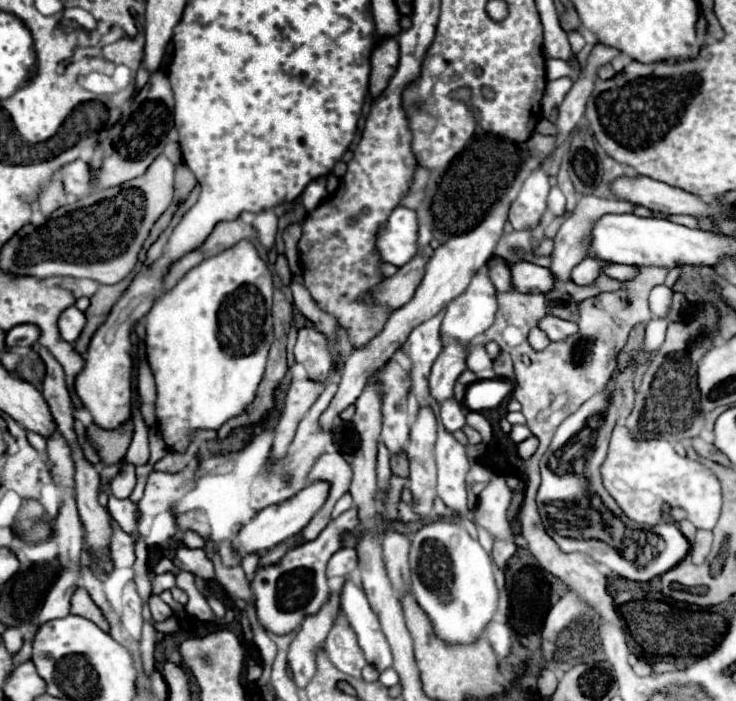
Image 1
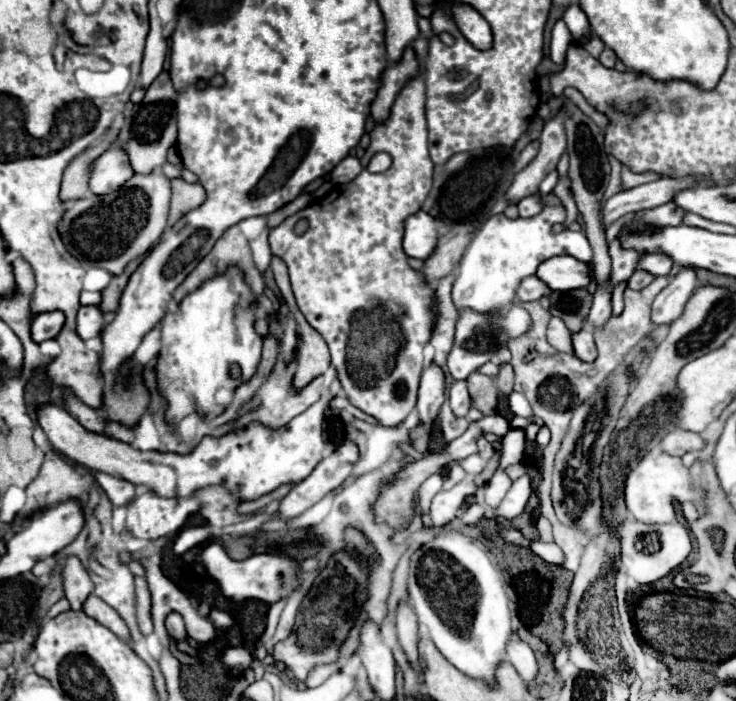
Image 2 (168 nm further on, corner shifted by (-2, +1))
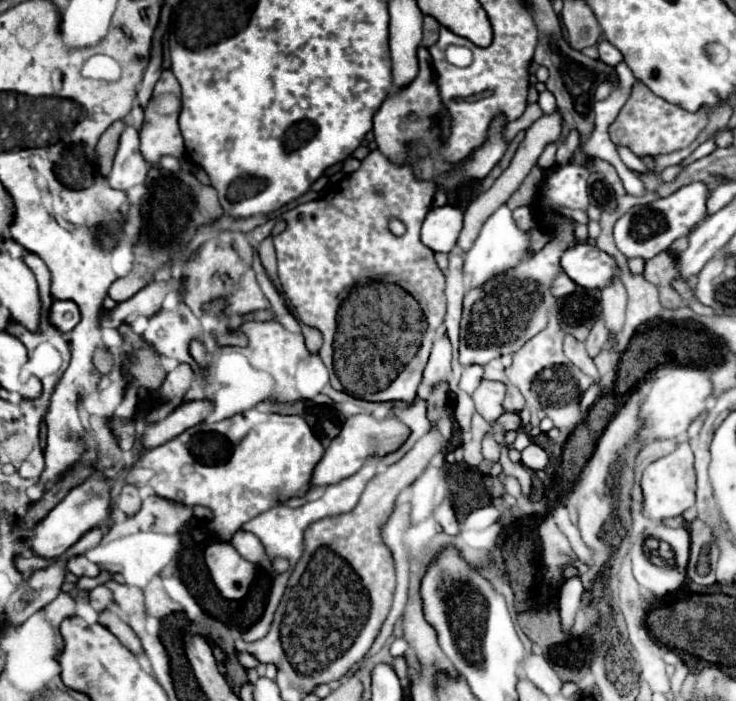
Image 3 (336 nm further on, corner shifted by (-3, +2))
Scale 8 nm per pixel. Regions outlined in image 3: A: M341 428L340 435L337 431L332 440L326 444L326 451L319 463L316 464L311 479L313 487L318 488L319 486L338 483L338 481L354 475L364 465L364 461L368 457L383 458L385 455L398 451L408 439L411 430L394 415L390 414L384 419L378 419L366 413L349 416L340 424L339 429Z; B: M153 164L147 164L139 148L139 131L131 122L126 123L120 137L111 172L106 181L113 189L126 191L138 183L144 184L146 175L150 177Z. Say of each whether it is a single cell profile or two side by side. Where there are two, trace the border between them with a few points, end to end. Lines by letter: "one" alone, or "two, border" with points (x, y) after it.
A: one
B: one

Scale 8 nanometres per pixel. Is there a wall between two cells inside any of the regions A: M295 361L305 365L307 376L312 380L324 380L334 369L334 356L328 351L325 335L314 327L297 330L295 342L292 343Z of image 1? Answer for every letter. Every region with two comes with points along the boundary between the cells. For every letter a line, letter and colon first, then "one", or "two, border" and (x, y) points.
A: one

